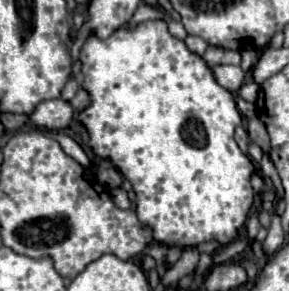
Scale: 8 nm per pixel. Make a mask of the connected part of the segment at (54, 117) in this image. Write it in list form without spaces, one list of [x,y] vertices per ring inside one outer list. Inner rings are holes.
[[[48,99],[42,101],[30,115],[30,121],[38,127],[44,127],[48,131],[64,129],[72,121],[72,107],[70,103],[62,99]]]

